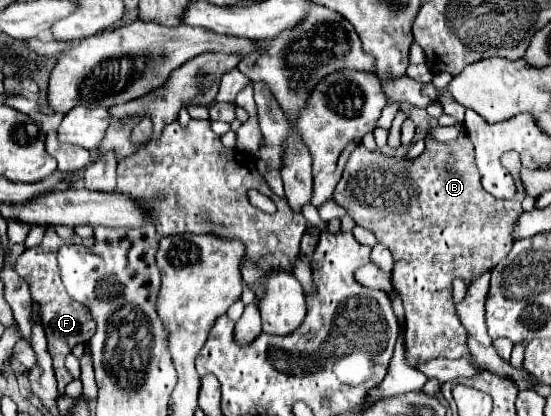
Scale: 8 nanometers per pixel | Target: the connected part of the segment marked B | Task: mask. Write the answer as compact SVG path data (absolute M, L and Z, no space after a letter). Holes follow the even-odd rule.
M459 135L455 141L449 143L439 143L437 139L427 137L425 151L413 161L389 157L377 151L371 153L363 145L357 145L353 155L349 155L343 177L333 193L333 199L347 209L355 223L373 231L395 259L391 275L393 287L401 295L405 307L405 357L411 365L431 357L469 359L469 349L465 345L465 327L461 327L451 299L453 279L461 277L469 283L477 275L481 275L481 271L491 271L501 259L505 259L515 241L511 233L523 213L521 203L527 197L527 191L519 177L519 169L513 171L517 195L513 197L513 201L503 201L483 189L473 159L473 145L467 135ZM391 201L409 203L393 211Z

